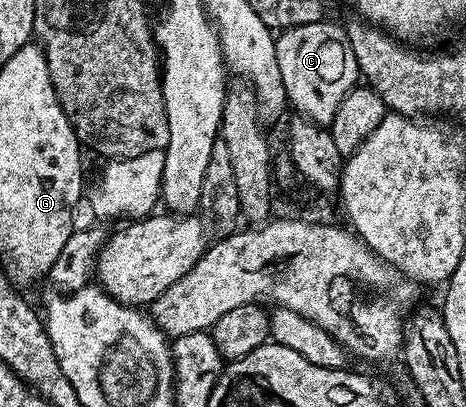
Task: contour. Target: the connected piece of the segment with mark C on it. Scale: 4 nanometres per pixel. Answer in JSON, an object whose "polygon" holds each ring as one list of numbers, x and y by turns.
{"polygon":[[329,23,286,28,276,37,279,74,283,74,286,101,294,108,294,113,326,126,335,118,339,102,359,84,355,50,351,50,345,29,340,23]]}

